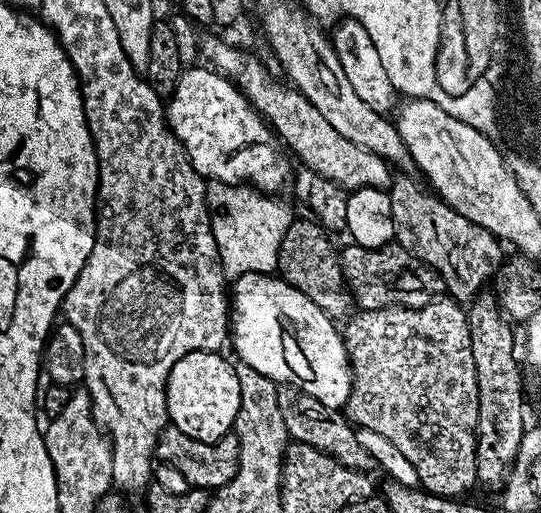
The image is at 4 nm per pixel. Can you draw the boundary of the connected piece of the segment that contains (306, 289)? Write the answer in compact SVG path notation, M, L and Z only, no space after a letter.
M294 219L290 227L286 227L286 235L282 235L282 247L278 247L278 263L276 269L279 276L290 282L306 299L310 299L327 317L344 319L349 316L350 294L344 283L340 254L337 246L332 246L329 230L319 221Z

